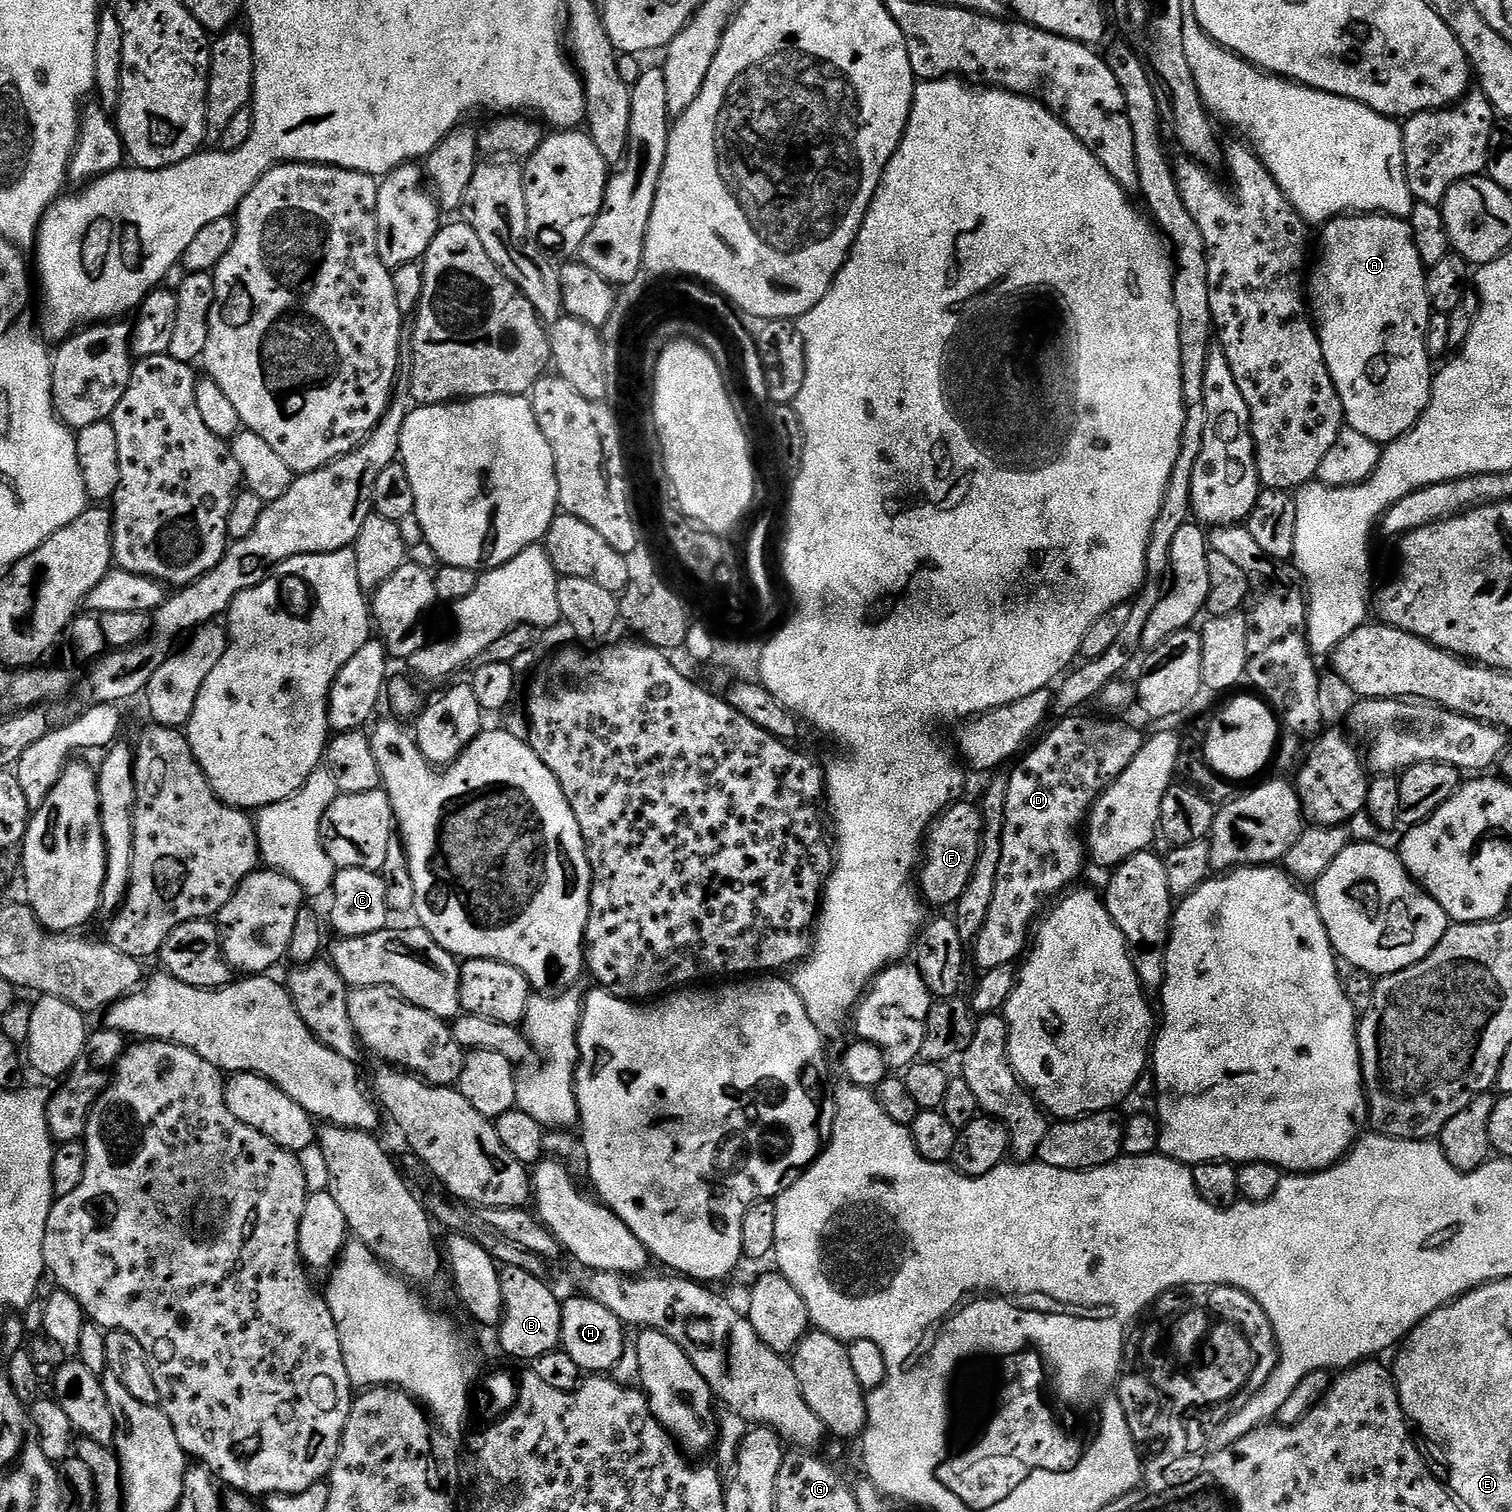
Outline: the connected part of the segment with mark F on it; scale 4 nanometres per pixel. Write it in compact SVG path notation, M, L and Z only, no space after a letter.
M953 802L946 811L936 817L926 836L922 849L922 863L918 868L918 892L929 905L937 904L940 910L955 905L974 874L974 862L978 862L980 843L984 833L984 819L975 803Z

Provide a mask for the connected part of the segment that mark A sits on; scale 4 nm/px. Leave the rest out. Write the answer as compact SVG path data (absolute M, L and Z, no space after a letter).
M1345 214L1328 221L1323 225L1322 232L1324 232L1324 249L1321 250L1316 265L1314 265L1315 260L1311 265L1310 275L1306 280L1306 296L1310 301L1310 315L1314 321L1316 336L1322 346L1322 358L1326 362L1326 370L1330 370L1330 378L1338 390L1347 427L1357 430L1358 433L1370 438L1376 444L1386 446L1400 436L1404 436L1414 427L1425 412L1429 398L1432 397L1434 368L1431 368L1433 365L1430 363L1430 357L1426 350L1426 326L1433 310L1428 304L1428 295L1426 294L1426 269L1422 258L1418 258L1418 246L1414 246L1412 226L1407 219L1387 214Z

